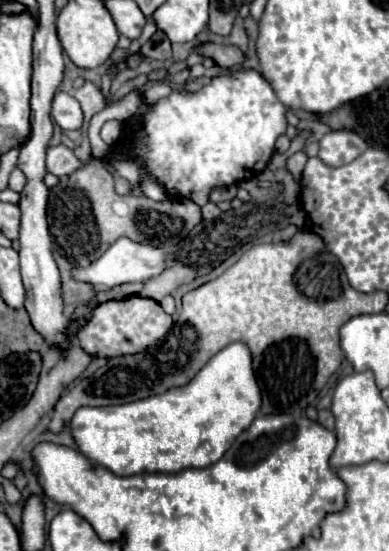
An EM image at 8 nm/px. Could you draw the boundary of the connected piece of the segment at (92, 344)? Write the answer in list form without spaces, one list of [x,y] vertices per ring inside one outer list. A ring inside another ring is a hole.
[[[126,298],[122,302],[108,300],[92,312],[92,320],[78,332],[80,346],[92,356],[122,356],[146,350],[150,344],[158,342],[172,328],[172,316],[168,316],[156,300],[148,298]]]

